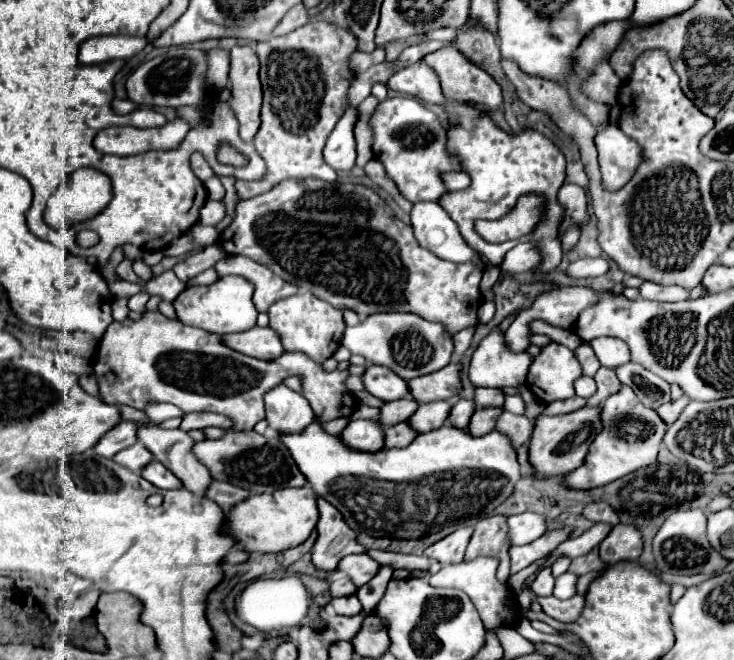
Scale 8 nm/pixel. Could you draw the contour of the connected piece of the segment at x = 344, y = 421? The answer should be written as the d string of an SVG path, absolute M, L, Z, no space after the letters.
M340 417L340 419L334 419L334 421L322 423L322 427L324 427L326 431L330 431L330 435L340 435L348 423L350 423L348 417Z

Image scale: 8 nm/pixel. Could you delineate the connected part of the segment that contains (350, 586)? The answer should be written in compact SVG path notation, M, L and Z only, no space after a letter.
M340 577L340 579L334 579L330 583L330 593L332 597L348 597L352 593L356 593L358 587L348 579L348 577Z

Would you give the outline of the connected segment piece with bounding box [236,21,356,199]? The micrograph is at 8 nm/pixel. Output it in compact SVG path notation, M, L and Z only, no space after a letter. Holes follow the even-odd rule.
M312 21L284 37L272 37L266 43L258 43L264 105L262 127L260 135L254 139L254 147L266 161L268 173L262 181L236 181L240 199L262 195L290 177L318 177L328 179L328 183L336 181L338 175L324 161L322 149L348 107L348 87L354 77L348 61L354 51L356 37L352 31L326 21ZM314 59L318 59L318 67Z

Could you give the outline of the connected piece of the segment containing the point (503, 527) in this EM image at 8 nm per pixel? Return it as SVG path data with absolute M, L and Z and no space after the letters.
M492 515L492 517L484 517L476 523L474 535L466 549L466 559L476 559L482 555L498 557L500 559L498 579L506 583L508 575L510 575L508 549L510 549L510 539L508 539L506 515Z

